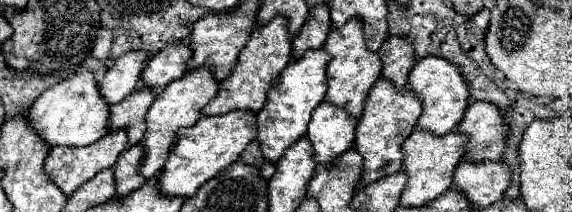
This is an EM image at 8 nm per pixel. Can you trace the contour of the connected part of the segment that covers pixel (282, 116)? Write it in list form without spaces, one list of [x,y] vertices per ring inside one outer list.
[[[324,48],[306,50],[302,58],[292,60],[282,70],[280,78],[268,92],[268,100],[264,108],[258,112],[258,140],[262,146],[262,154],[276,162],[286,148],[290,148],[296,140],[306,134],[312,110],[324,100],[326,96],[326,64],[330,56],[326,56]]]

